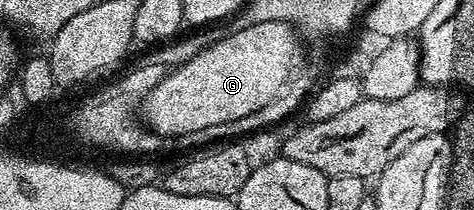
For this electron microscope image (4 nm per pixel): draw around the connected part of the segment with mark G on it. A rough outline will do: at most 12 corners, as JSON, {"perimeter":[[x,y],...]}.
{"perimeter":[[285,21],[229,34],[141,105],[178,138],[274,105],[299,60]]}

